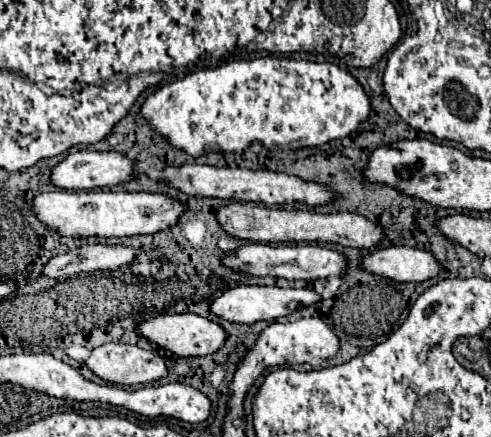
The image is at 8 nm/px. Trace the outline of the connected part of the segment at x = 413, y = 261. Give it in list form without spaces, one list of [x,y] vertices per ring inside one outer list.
[[[388,246],[362,256],[362,270],[394,282],[422,282],[438,274],[438,262],[430,252],[410,246]]]

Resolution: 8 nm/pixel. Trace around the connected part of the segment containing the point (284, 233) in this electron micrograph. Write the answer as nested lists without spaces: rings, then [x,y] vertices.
[[[232,202],[228,206],[220,206],[216,210],[218,224],[230,236],[252,240],[252,242],[334,242],[352,248],[370,248],[384,238],[384,232],[366,220],[364,216],[338,212],[338,214],[318,214],[318,212],[302,212],[302,210],[272,210],[264,206],[248,206],[242,202]]]

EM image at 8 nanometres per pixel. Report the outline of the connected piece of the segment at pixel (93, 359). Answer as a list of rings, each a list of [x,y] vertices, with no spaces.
[[[110,342],[92,350],[86,366],[104,382],[118,386],[150,384],[168,374],[164,358],[138,346]]]

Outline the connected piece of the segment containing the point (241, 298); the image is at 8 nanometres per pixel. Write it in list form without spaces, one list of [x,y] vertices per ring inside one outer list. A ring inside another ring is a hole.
[[[236,286],[236,288],[226,290],[218,298],[214,298],[210,304],[210,312],[228,322],[252,324],[258,320],[276,320],[276,318],[288,316],[294,310],[310,306],[318,300],[320,300],[320,296],[308,288],[298,290],[298,288],[270,288],[270,286]]]

